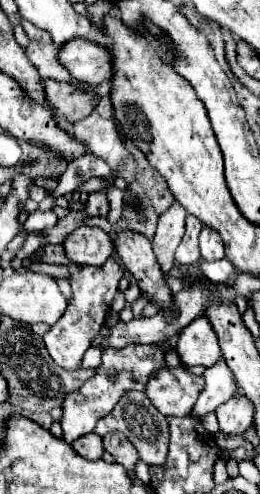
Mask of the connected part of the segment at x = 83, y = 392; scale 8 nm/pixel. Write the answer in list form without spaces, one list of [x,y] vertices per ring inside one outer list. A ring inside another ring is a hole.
[[[127,345],[123,349],[107,347],[101,355],[101,365],[95,369],[95,375],[83,383],[79,391],[73,391],[63,401],[63,417],[61,417],[61,429],[63,429],[63,441],[73,443],[75,439],[93,433],[99,419],[111,413],[111,409],[117,405],[117,401],[127,391],[145,391],[145,385],[149,377],[165,367],[165,347],[157,345]]]

